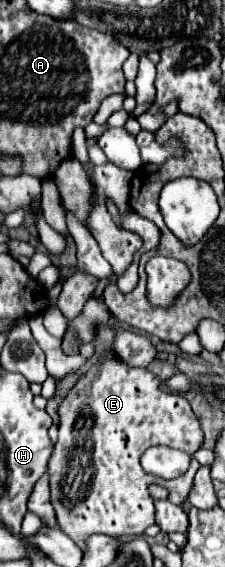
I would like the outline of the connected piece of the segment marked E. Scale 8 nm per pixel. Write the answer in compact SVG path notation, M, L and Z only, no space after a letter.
M112 352L82 378L74 390L68 392L60 406L60 428L58 442L54 446L48 476L50 476L50 492L52 504L58 516L58 526L74 538L74 542L84 548L84 540L90 534L106 534L106 536L142 536L148 526L154 522L154 502L148 494L148 484L156 482L170 490L170 502L180 504L186 500L194 472L200 468L196 460L190 462L186 474L174 480L164 480L158 476L150 476L140 466L140 456L150 446L168 446L182 450L186 454L194 454L202 446L202 430L198 418L194 416L188 400L180 394L160 392L158 380L146 368L126 368Z

